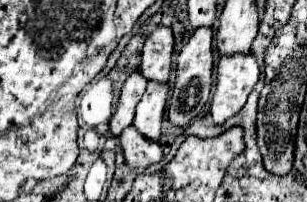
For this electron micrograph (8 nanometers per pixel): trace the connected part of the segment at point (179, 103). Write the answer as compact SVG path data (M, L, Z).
M196 28L176 60L176 84L168 108L168 118L174 126L186 126L190 120L202 114L212 88L212 62L212 28Z

